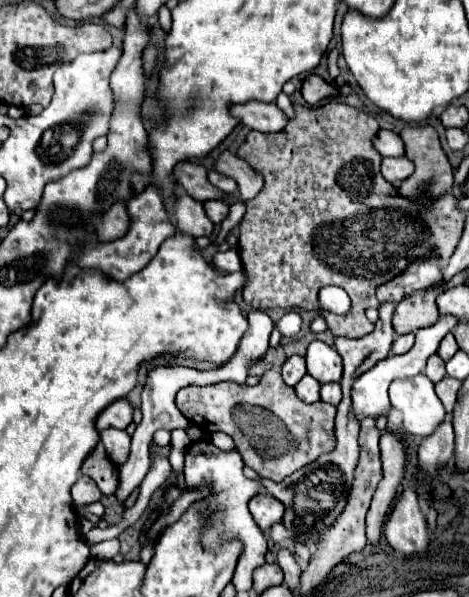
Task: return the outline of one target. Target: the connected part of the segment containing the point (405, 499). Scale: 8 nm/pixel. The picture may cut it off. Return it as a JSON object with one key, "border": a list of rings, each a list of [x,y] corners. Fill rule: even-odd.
{"border":[[[404,488],[384,524],[388,544],[404,554],[424,552],[428,546],[426,518],[420,512],[414,488]]]}

